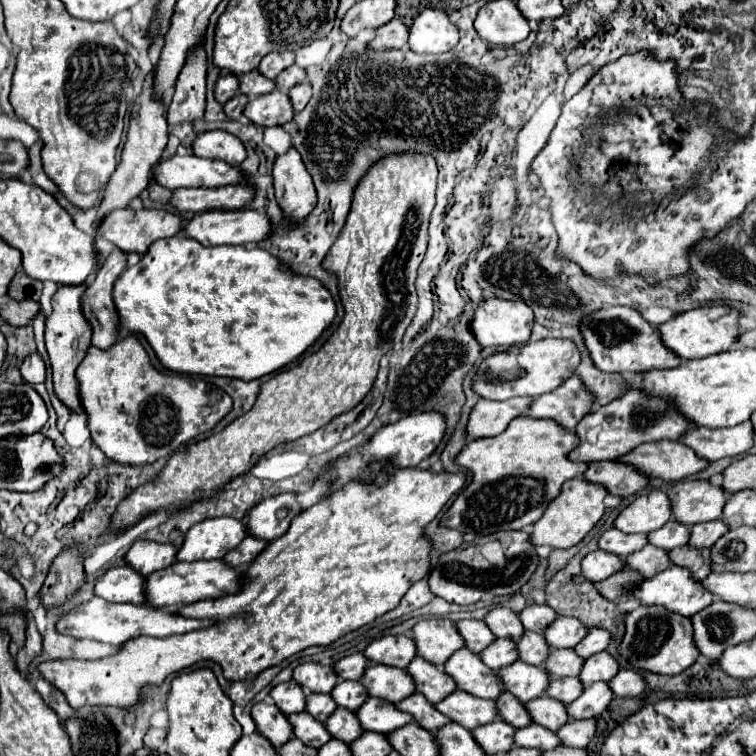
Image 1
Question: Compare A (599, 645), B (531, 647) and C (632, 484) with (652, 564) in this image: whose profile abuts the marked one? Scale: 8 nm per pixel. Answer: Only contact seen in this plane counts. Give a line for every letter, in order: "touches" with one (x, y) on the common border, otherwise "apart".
A: apart
B: apart
C: apart

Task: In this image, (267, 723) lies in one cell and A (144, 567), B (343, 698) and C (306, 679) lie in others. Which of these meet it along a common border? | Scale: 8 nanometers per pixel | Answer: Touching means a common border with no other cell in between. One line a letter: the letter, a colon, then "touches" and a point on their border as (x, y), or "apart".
A: apart
B: apart
C: apart

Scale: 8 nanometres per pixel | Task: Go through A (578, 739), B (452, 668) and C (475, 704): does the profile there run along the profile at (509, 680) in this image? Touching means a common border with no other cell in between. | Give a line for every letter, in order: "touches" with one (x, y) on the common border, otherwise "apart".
A: apart
B: touches (500, 680)
C: apart

